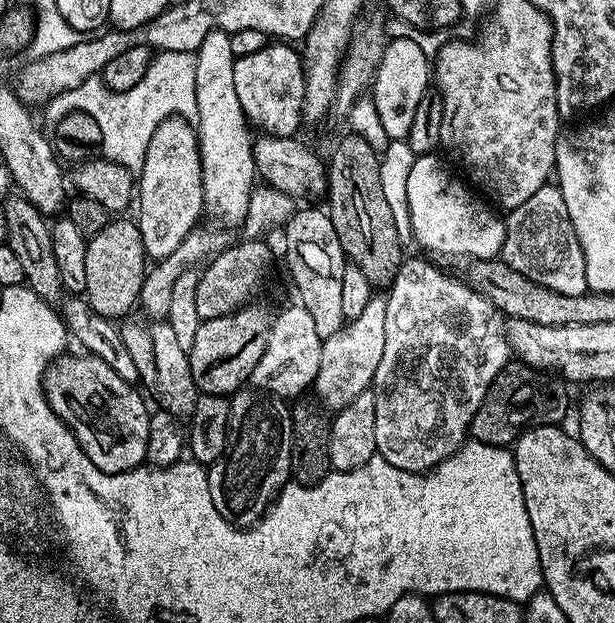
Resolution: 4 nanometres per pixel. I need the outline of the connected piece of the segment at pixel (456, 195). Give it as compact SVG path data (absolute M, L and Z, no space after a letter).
M436 154L416 156L404 180L404 200L408 203L413 238L426 251L433 252L428 253L433 257L465 256L468 262L497 259L504 250L504 220L496 217L463 179L455 180L438 157Z

